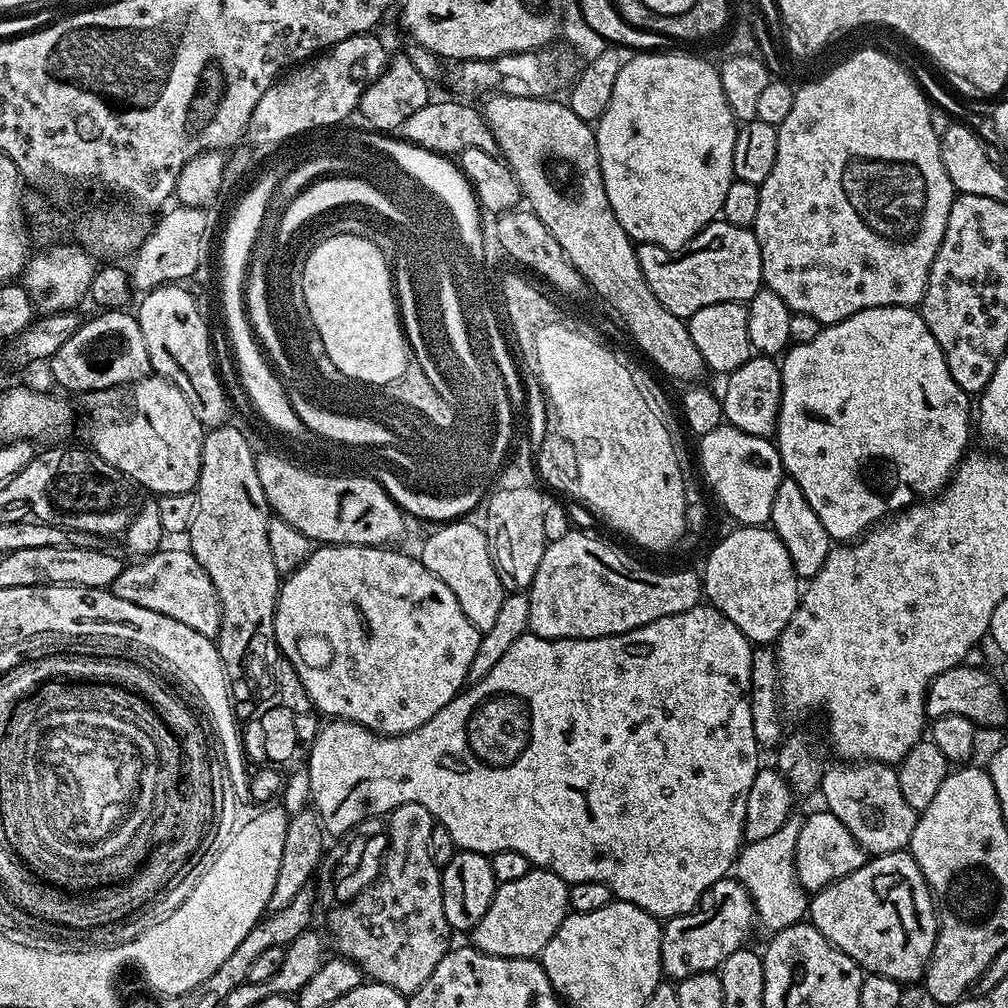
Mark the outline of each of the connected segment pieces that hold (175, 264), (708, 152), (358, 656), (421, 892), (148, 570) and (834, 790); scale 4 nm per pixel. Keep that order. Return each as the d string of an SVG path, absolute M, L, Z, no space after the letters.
M169 207L163 213L165 216L157 222L156 229L141 239L140 247L131 257L133 260L132 264L130 263L130 284L137 293L143 294L162 284L184 282L187 276L195 274L196 267L200 264L200 251L204 248L204 231L208 228L208 220L204 217L205 209L175 207Z
M677 50L641 51L621 63L618 79L614 81L614 94L610 94L610 106L606 106L606 114L595 121L596 149L598 162L602 170L602 182L606 190L606 198L610 198L610 206L626 234L636 244L657 244L663 248L679 250L685 248L708 224L722 213L722 202L726 202L726 190L730 190L732 167L734 166L734 138L736 137L737 121L734 119L730 106L726 102L726 94L722 94L720 70L715 63L703 60L700 56L691 56L688 52Z
M325 544L313 547L312 553L302 561L293 572L283 577L280 596L276 600L276 617L274 618L274 634L279 655L294 666L302 686L306 686L306 694L312 700L313 709L321 717L349 720L369 728L371 732L379 732L382 736L401 736L410 730L418 730L442 706L446 706L465 687L470 670L470 661L478 651L478 642L482 633L478 631L462 614L462 606L458 606L458 598L442 582L442 578L434 578L430 570L415 555L407 556L404 552L391 552L388 546L371 544Z
M406 802L402 806L398 806L397 808L394 809L393 812L388 813L386 817L386 839L388 842L388 851L384 853L382 857L382 863L384 863L384 869L381 870L380 872L380 877L377 878L377 880L373 879L371 883L369 883L367 888L363 888L354 899L341 903L339 906L333 907L331 909L332 912L328 916L328 932L327 935L330 937L332 935L332 940L334 943L336 943L336 949L335 951L339 953L339 955L343 956L345 960L352 960L356 963L356 965L359 966L361 973L369 981L375 982L377 984L385 984L386 986L390 986L394 990L398 990L399 992L405 993L405 994L411 994L413 992L416 992L417 990L420 989L422 986L422 982L426 982L426 978L430 978L430 974L434 974L434 966L438 966L438 962L442 962L442 958L446 953L450 951L450 943L448 944L448 939L451 938L451 936L454 936L454 929L446 922L446 910L442 910L442 882L440 881L440 874L441 874L441 869L437 868L436 863L434 862L434 858L430 858L430 830L432 829L433 826L433 819L432 815L430 814L430 810L426 810L426 806L418 806L418 802Z
M183 547L167 548L137 559L129 568L121 567L112 583L111 592L122 598L122 602L134 602L134 606L154 610L154 614L166 614L166 618L174 618L174 622L182 622L198 630L198 634L214 638L220 629L222 610L214 582L210 582L210 574L206 574L191 551Z
M877 760L836 762L833 768L825 767L818 792L824 795L823 807L850 830L869 857L902 852L911 845L918 814L906 802L893 765L879 764Z

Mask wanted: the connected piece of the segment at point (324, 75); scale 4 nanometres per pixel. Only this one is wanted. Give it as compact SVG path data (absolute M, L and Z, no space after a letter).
M376 34L351 36L338 42L333 48L273 80L254 108L248 123L247 140L258 146L270 146L292 140L303 132L312 132L315 128L331 129L331 124L342 123L351 112L359 109L362 94L389 63L390 52L384 49Z

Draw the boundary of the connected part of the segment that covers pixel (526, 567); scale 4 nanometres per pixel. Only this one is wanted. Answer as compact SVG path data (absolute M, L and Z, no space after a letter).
M536 486L518 490L496 488L490 496L492 504L487 507L488 541L492 547L492 557L496 559L496 568L500 571L500 581L508 594L527 593L532 587L534 574L538 574L538 562L542 562L542 554L550 543L542 526L542 506L546 496L539 490Z

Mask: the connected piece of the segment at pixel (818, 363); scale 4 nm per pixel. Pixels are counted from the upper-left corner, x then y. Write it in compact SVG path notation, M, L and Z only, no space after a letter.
M915 307L867 308L837 324L821 327L818 338L810 342L792 344L783 353L779 361L782 374L782 402L774 433L774 443L780 452L780 463L783 464L787 479L798 482L802 494L806 494L806 502L810 502L814 514L818 514L818 522L826 526L826 534L836 542L852 542L864 535L869 528L889 519L893 514L909 508L921 498L935 497L937 492L946 487L952 479L961 460L969 451L968 445L968 400L969 393L963 392L950 378L950 370L946 366L946 358L934 342L934 334L926 326L919 311Z

